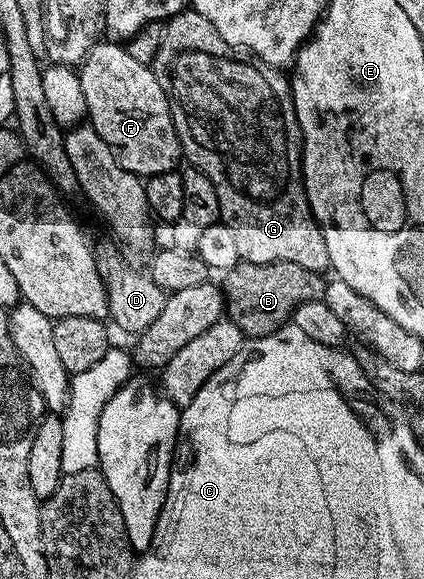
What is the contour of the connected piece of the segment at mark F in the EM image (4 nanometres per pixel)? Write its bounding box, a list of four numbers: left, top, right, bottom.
[79,41,182,177]

